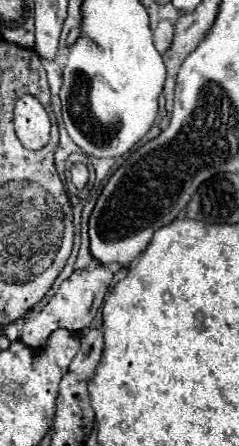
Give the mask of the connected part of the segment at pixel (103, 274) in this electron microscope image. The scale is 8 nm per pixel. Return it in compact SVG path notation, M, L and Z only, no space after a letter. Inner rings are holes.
M94 265L94 267L88 267L84 271L74 271L60 285L56 295L48 301L48 305L34 319L28 319L24 323L20 341L26 347L32 347L32 351L38 353L38 351L44 349L44 343L48 343L48 335L52 335L52 331L56 331L56 329L68 329L68 331L76 331L76 333L88 329L92 319L96 317L98 309L104 303L110 281L112 281L112 269L104 267L104 265Z

